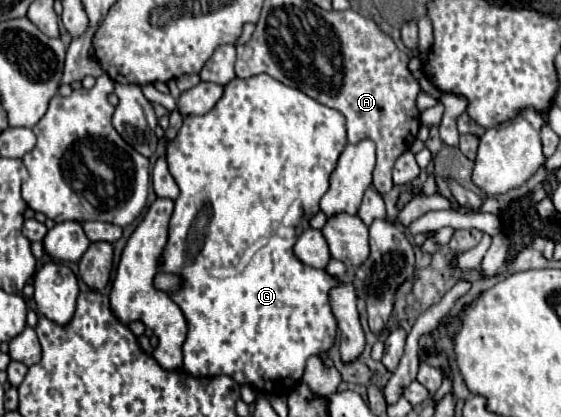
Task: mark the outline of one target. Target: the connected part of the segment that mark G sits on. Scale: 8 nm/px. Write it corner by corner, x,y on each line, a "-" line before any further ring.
259,74
259,76
247,78
247,80
235,78
233,82
229,82
229,86
225,86
223,96
213,106
211,112
207,112
203,116
189,116
187,120
183,120
183,126
181,126
177,138
167,146
169,170
173,174
181,194
175,200
175,212
169,222
169,240
161,254
159,270
167,272
167,274
177,274
181,278
181,288
171,292
169,296
181,308
181,312
187,320
187,328
189,328
187,338
183,342
185,372
189,372
191,376
197,376
197,378
209,378
209,376
213,378
213,376
225,374
225,376
231,376
237,384
249,384
251,388
255,388
261,394
285,396
301,380
307,358
319,356
319,354
331,350
331,346
335,342
335,334
337,334
337,320
331,312
329,290
335,288
339,284
339,280
335,276
327,274
325,270
311,268
311,266
299,262
293,254
293,246
295,246
297,238
301,236
301,232
305,228
309,228
309,220
319,212
319,200
329,188
329,174
333,172
333,166
337,164
337,158
339,158
341,150
345,148
345,144
347,144
345,118
339,110
333,110
333,108
309,98
307,94
303,94
297,88
281,84
279,80
275,80
267,74

